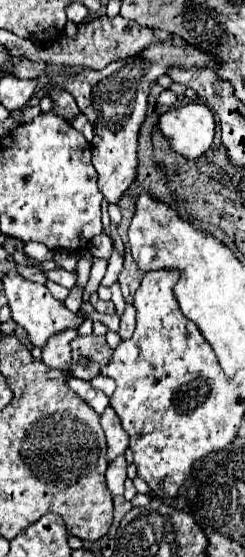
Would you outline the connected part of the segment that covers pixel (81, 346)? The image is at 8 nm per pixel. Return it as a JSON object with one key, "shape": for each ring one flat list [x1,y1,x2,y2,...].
{"shape":[[104,335,76,337,72,343,72,375,84,381,90,381,100,369,112,359,112,349,106,343]]}

